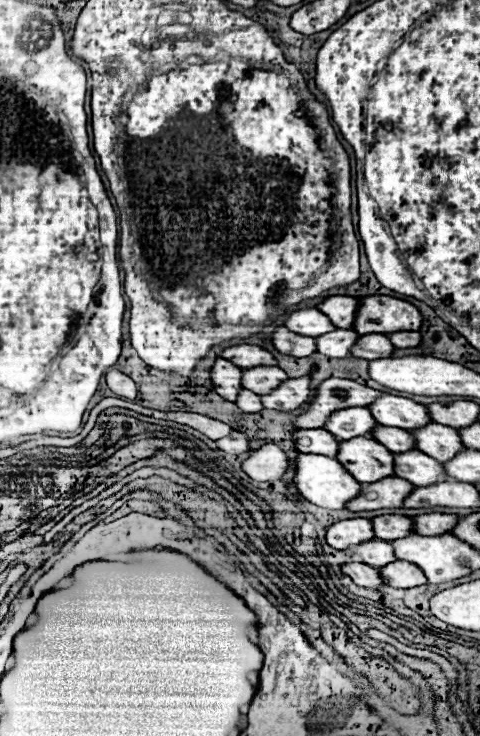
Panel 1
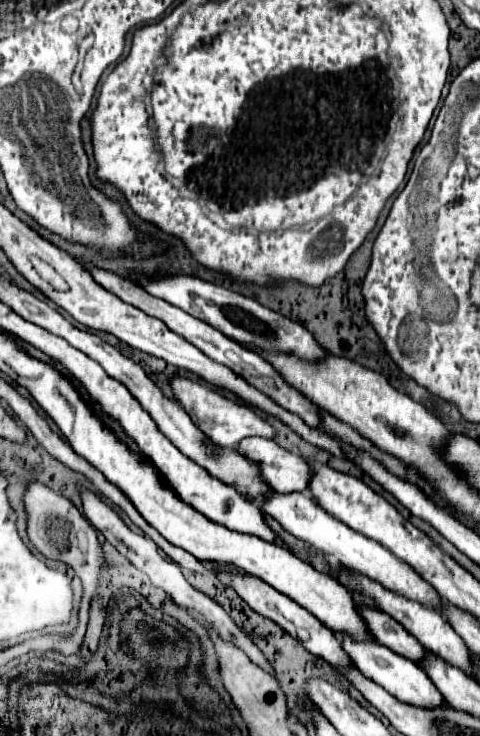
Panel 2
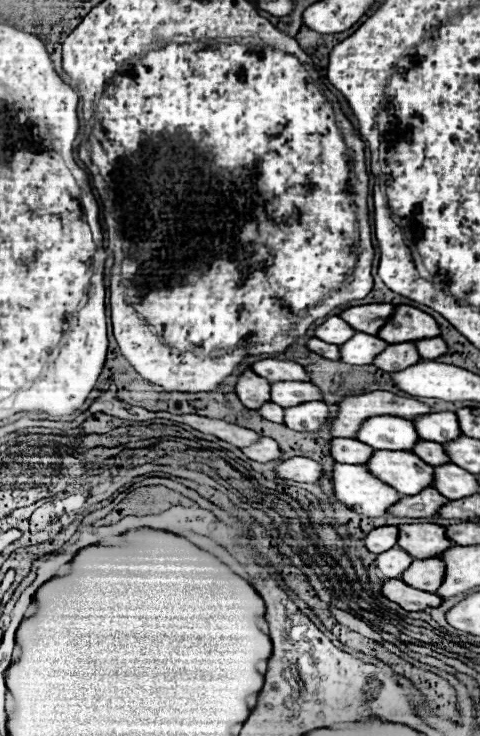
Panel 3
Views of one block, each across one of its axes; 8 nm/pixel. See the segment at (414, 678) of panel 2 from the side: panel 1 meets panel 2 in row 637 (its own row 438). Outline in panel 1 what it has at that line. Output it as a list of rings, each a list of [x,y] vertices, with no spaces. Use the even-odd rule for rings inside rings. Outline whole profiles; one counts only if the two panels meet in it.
[[[354,406],[354,408],[344,408],[336,410],[328,416],[324,428],[334,434],[338,440],[348,440],[356,436],[370,436],[370,430],[378,426],[370,414],[368,408],[364,406]]]

